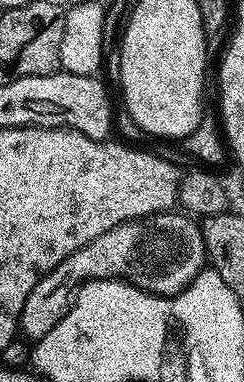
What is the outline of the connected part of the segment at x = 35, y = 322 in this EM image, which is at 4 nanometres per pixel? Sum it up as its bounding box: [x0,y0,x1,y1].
[19,211,208,342]

